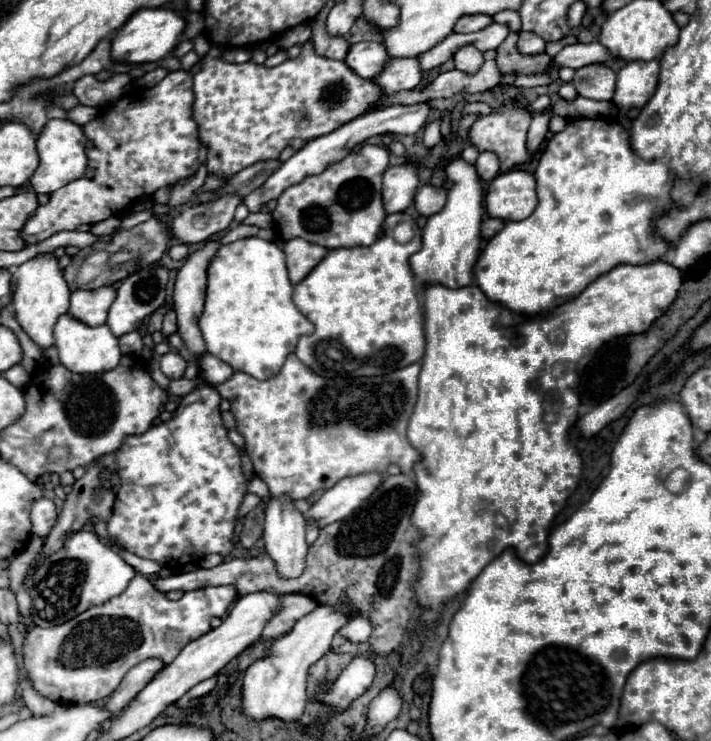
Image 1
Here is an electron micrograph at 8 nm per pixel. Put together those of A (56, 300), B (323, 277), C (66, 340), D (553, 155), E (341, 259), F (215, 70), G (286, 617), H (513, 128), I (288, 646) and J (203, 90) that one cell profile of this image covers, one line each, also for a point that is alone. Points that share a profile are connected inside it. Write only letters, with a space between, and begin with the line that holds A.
A
B E
C
D
F J
G
H
I

